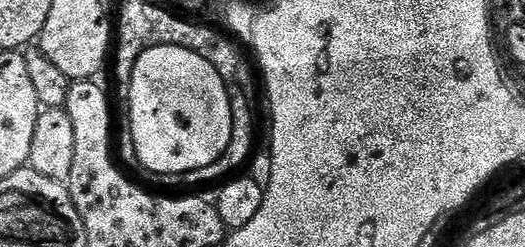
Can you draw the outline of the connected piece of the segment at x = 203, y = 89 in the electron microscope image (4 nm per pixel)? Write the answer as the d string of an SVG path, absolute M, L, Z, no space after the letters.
M151 47L139 55L133 68L133 78L127 87L129 93L129 133L133 136L133 149L137 152L137 161L157 177L179 175L187 171L199 171L211 167L227 151L231 143L233 116L231 115L230 86L224 77L195 51L183 47Z

